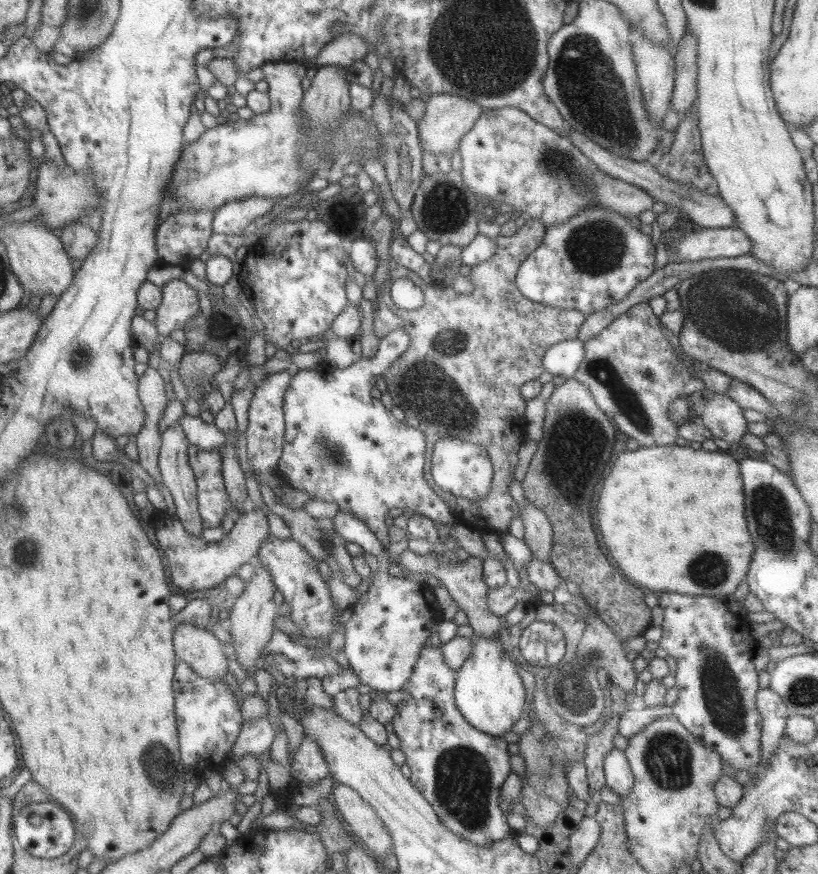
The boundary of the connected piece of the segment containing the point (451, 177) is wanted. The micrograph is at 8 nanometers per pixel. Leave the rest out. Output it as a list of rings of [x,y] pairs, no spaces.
[[[451,169],[447,173],[437,171],[423,175],[416,187],[409,210],[416,229],[421,230],[428,240],[441,245],[451,244],[462,249],[467,246],[477,234],[476,207],[479,198],[463,184],[460,171]]]

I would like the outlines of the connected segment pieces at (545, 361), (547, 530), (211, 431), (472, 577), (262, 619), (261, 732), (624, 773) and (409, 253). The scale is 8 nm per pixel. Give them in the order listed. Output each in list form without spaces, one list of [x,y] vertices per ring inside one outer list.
[[[575,339],[562,341],[551,346],[541,357],[541,366],[553,376],[571,378],[582,359],[583,341]]]
[[[530,502],[519,506],[519,517],[524,526],[523,543],[533,558],[548,561],[552,546],[552,528],[541,509]]]
[[[185,413],[177,421],[180,422],[185,438],[190,445],[205,452],[218,452],[222,458],[228,442],[226,436],[218,428],[215,428],[213,423],[205,423],[199,417]]]
[[[439,548],[419,556],[409,552],[409,550],[405,550],[398,556],[399,564],[410,574],[429,575],[437,579],[438,585],[443,586],[451,596],[451,599],[455,601],[457,609],[463,611],[467,616],[467,625],[473,629],[473,637],[484,636],[485,638],[494,638],[494,636],[498,636],[503,618],[491,614],[487,608],[487,598],[485,596],[487,595],[488,587],[487,584],[483,583],[482,568],[484,560],[468,557],[464,558],[461,564],[455,564],[453,561],[447,565],[437,560],[436,553],[439,553]]]
[[[254,563],[254,576],[246,583],[243,593],[235,600],[229,611],[230,616],[226,627],[231,635],[236,664],[245,670],[248,678],[253,678],[254,672],[258,669],[257,657],[260,649],[273,635],[273,620],[278,615],[278,607],[273,602],[273,595],[277,591],[271,583],[271,576],[267,569]]]
[[[267,717],[242,721],[241,730],[232,744],[228,760],[237,763],[244,754],[261,754],[269,752],[275,732]]]
[[[613,747],[604,756],[602,769],[605,785],[615,792],[619,798],[624,797],[634,781],[624,752]]]
[[[395,234],[388,244],[388,254],[393,262],[412,270],[422,278],[425,284],[434,284],[436,281],[429,275],[429,264],[423,257],[413,251],[403,236]]]

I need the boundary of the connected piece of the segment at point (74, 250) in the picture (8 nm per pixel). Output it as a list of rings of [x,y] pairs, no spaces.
[[[74,221],[66,224],[59,232],[60,241],[69,258],[82,261],[96,245],[98,236],[86,222]]]

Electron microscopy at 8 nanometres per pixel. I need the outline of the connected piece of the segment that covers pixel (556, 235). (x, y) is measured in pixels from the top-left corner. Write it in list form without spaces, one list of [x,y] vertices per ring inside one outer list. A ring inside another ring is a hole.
[[[585,208],[561,224],[544,227],[544,237],[520,264],[514,278],[518,291],[535,304],[573,309],[584,315],[599,312],[609,304],[619,302],[628,292],[645,280],[655,269],[656,236],[643,234],[627,217],[609,212],[607,208]]]

